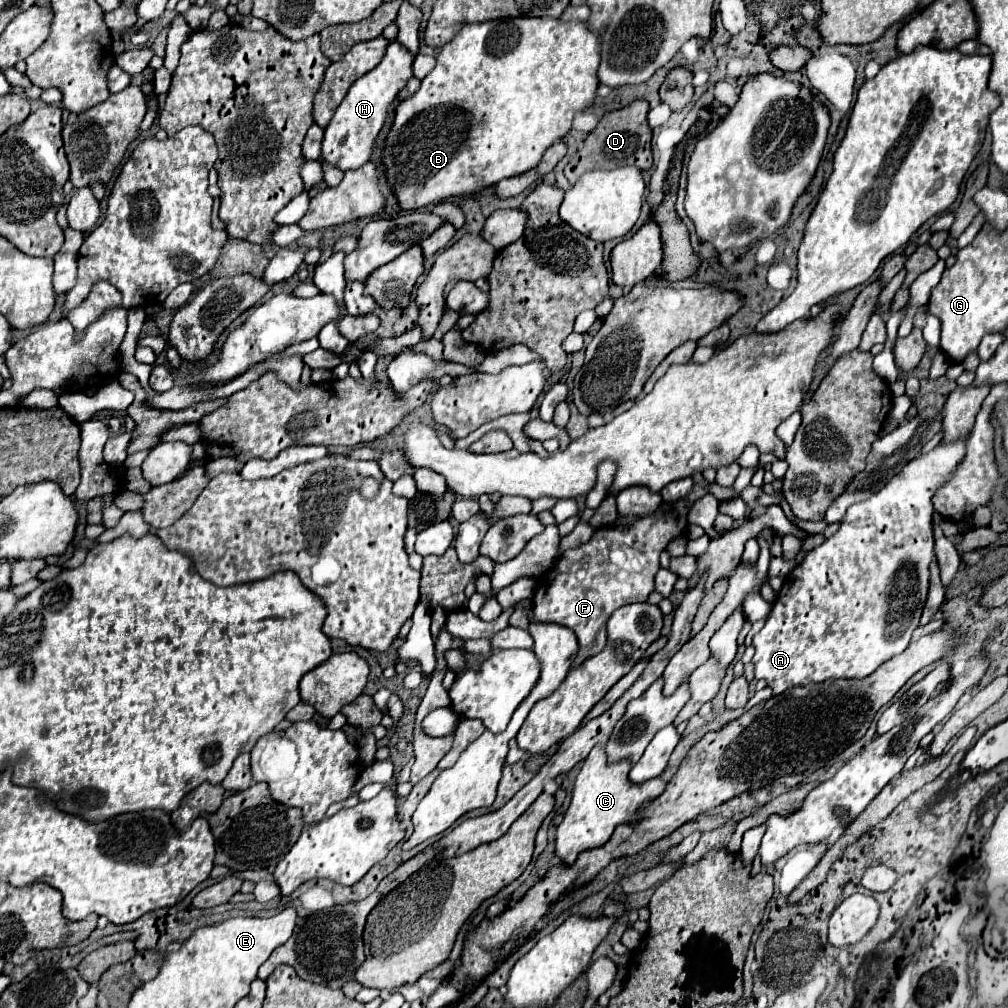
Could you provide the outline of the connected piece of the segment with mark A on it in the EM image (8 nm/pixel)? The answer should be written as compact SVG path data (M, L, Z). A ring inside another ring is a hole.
M967 438L939 444L931 452L911 460L879 492L853 504L839 532L813 548L805 560L785 576L767 624L753 636L755 678L767 680L775 694L829 678L865 678L909 646L911 632L919 626L927 598L929 564L935 558L931 498L951 478L961 458L965 458L965 442Z

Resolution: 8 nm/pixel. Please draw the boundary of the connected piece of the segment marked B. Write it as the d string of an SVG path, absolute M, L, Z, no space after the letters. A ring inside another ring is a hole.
M503 18L503 20L465 24L455 34L455 38L439 50L437 64L433 72L421 80L419 90L407 100L399 102L399 106L395 108L393 126L385 138L381 162L385 166L389 188L397 196L399 208L411 212L429 204L439 204L447 198L461 198L461 196L477 194L487 186L495 186L503 178L511 178L517 174L525 174L525 170L533 170L537 162L541 162L545 150L571 130L571 122L575 114L583 112L585 108L593 104L595 92L599 86L599 80L597 80L599 58L601 58L599 56L599 32L589 30L589 26L583 22L561 22L561 20L551 20L551 18Z

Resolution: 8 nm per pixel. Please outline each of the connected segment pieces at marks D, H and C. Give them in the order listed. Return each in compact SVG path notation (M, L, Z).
M639 100L621 110L607 112L599 120L597 128L585 138L583 148L577 150L577 154L565 166L565 178L571 184L575 184L583 172L595 168L613 170L619 166L637 166L639 170L649 170L653 164L653 156L651 156L651 128L647 126L647 110L649 104Z
M395 40L389 42L383 62L377 68L373 68L371 72L367 72L365 76L361 76L349 88L347 96L343 98L341 106L337 108L331 124L325 130L325 138L321 144L321 162L329 164L329 166L337 166L339 170L345 172L345 170L359 168L361 164L365 164L371 158L375 138L385 124L389 106L393 104L397 92L401 88L405 88L405 84L413 76L413 60L415 60L415 56L409 54L409 50L405 50L405 46L397 44Z
M597 746L591 750L591 754L587 756L587 760L575 780L573 798L567 808L567 814L557 828L555 852L565 864L573 864L577 860L579 852L583 852L583 850L603 846L619 824L637 820L635 818L635 816L639 816L637 810L641 808L641 804L645 804L645 800L653 800L665 790L663 778L651 778L641 784L629 782L629 770L631 770L629 758L609 764L603 746Z

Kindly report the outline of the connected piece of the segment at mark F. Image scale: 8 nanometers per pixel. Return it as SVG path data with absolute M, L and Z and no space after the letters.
M709 482L693 484L693 490L683 500L661 504L655 512L631 518L619 517L615 529L602 527L595 530L589 544L561 554L561 560L551 572L551 580L545 590L545 582L533 596L533 614L539 622L555 622L571 628L579 638L579 658L573 666L579 666L589 656L599 654L607 642L607 620L611 614L627 604L645 602L653 588L653 578L659 570L659 554L667 544L687 532L687 514L691 506L709 494Z

